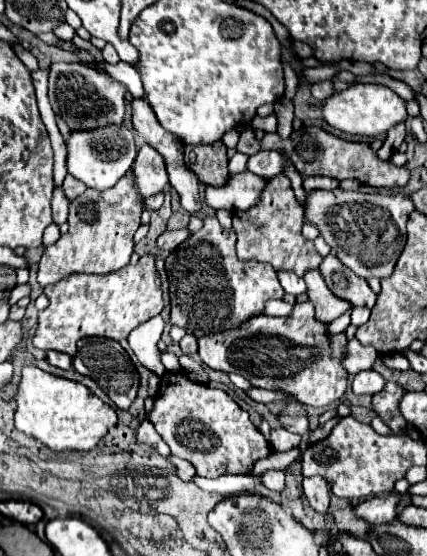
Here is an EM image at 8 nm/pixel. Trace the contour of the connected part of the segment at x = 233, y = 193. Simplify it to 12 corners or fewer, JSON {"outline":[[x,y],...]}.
{"outline":[[244,171],[224,187],[206,187],[214,209],[258,203],[266,179]]}

